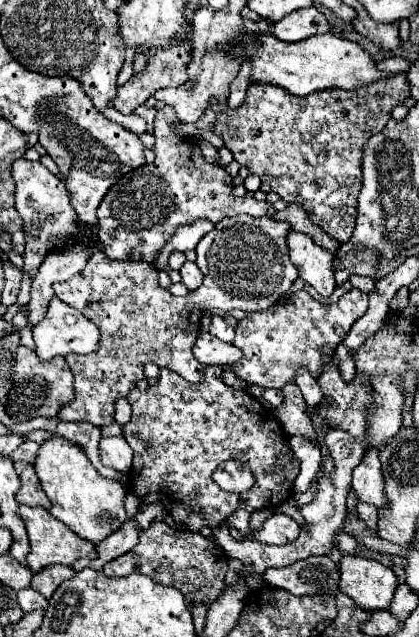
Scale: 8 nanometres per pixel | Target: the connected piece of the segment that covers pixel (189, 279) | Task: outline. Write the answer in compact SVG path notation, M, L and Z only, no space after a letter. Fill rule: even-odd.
M184 262L184 266L180 268L180 274L182 274L182 284L188 290L196 290L202 284L202 272L194 262Z

